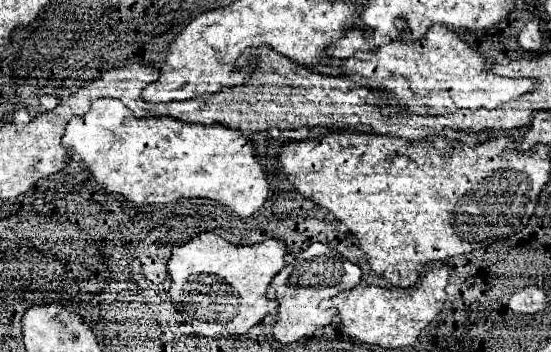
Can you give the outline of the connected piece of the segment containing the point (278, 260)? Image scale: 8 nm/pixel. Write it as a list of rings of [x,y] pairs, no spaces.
[[[199,233],[195,239],[173,249],[167,261],[167,271],[173,281],[171,295],[177,299],[187,299],[187,287],[191,287],[191,279],[199,279],[199,275],[203,275],[203,279],[211,275],[211,279],[227,283],[227,287],[231,287],[231,295],[235,295],[235,315],[231,317],[233,335],[245,335],[251,329],[251,323],[257,325],[267,313],[279,307],[277,301],[267,299],[267,285],[285,267],[287,253],[289,249],[279,237],[271,237],[253,245],[233,245],[215,233]]]

